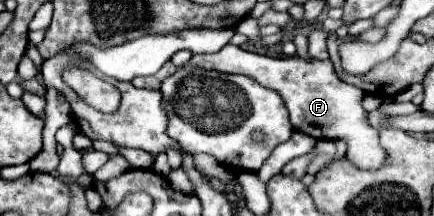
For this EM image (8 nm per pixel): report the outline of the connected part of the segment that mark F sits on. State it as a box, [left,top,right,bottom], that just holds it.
[188,45,384,169]

